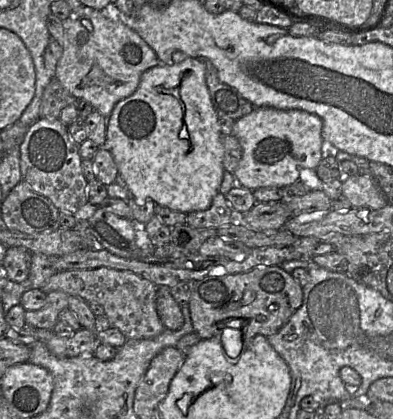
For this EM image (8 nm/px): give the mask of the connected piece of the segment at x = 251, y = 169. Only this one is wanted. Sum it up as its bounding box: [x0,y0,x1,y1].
[232,108,322,190]

